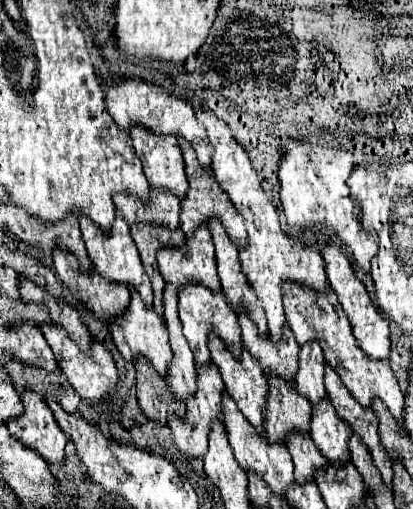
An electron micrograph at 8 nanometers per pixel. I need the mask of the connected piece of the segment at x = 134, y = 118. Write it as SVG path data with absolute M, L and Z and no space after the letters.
M109 76L105 80L105 84L107 84L107 88L105 88L107 112L119 124L119 128L129 130L133 124L139 124L139 126L145 126L145 128L149 128L151 132L157 132L157 134L181 134L187 142L191 142L193 150L197 152L197 158L199 158L201 166L211 168L211 156L209 156L211 148L207 144L203 124L197 122L191 104L187 104L185 100L173 96L165 88L161 88L157 84L151 84L151 82L145 82L141 78L117 80L117 78Z

